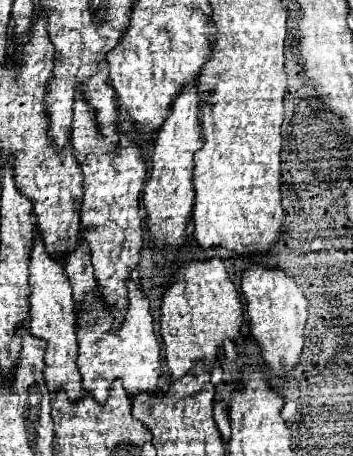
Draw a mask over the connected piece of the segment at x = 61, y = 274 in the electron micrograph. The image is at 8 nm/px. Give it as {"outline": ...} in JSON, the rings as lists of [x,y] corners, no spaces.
{"outline":[[[35,231],[35,243],[31,247],[31,319],[29,319],[29,333],[39,337],[47,343],[45,347],[45,369],[43,377],[47,383],[49,393],[65,391],[69,399],[75,403],[85,393],[81,387],[81,375],[77,369],[77,337],[75,337],[75,303],[71,297],[71,283],[65,275],[63,263],[59,259],[51,259],[43,247],[39,233]]]}

